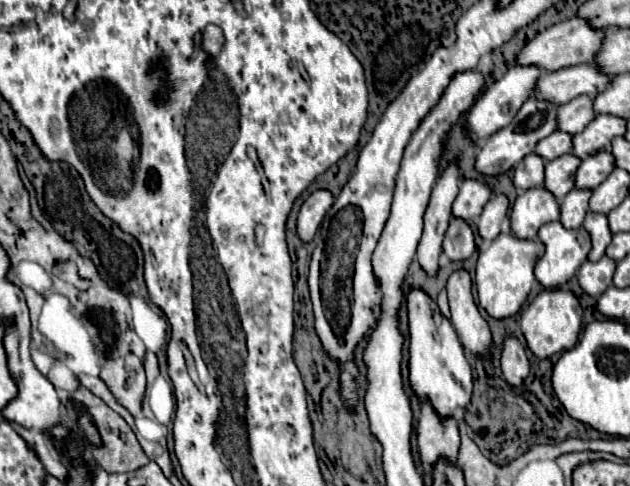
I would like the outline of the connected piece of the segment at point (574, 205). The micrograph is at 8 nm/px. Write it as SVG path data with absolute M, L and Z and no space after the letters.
M573 188L565 198L563 198L563 204L559 204L561 208L561 224L569 230L577 230L583 220L585 220L585 214L589 212L589 202L591 198L591 190L577 190Z

